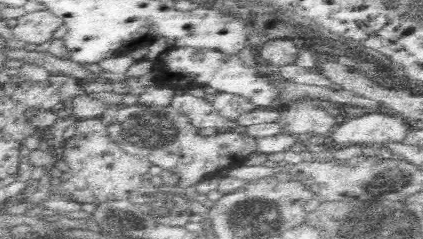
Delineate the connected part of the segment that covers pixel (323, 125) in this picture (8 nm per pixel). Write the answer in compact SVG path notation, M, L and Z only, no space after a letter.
M302 102L288 108L288 112L284 114L284 124L288 134L312 132L318 135L320 132L332 132L336 120L322 108L314 108Z

